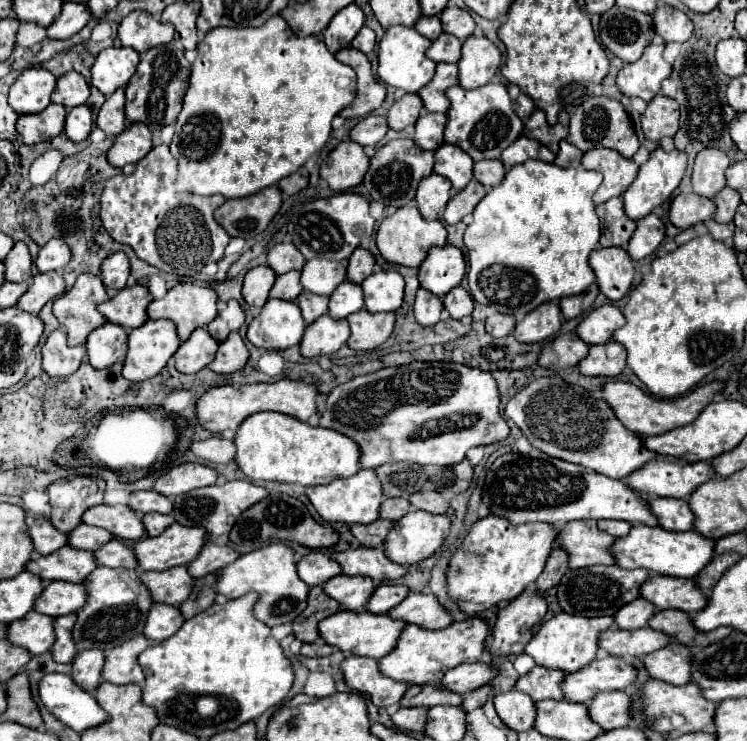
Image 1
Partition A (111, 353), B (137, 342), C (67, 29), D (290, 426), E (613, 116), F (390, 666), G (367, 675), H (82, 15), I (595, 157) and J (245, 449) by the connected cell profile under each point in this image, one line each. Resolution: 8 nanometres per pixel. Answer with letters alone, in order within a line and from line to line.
A
B
C H
D J
E
F
G
I

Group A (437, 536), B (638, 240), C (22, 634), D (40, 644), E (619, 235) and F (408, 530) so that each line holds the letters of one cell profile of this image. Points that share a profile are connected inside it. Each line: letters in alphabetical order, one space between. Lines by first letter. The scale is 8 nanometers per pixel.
A F
B
C D
E

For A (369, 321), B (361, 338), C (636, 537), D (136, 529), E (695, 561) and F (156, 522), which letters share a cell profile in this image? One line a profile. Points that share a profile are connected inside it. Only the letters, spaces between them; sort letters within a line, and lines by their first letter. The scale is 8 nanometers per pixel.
A B
C E
D
F

